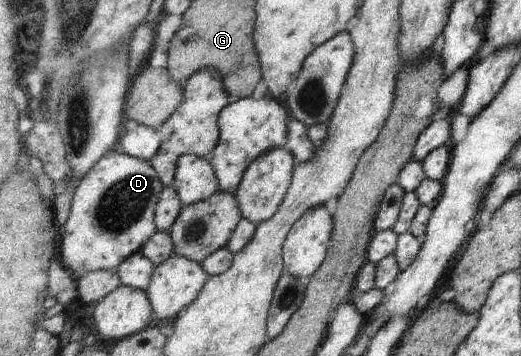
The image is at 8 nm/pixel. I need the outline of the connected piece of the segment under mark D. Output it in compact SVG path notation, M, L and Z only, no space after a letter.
M110 150L85 175L79 183L72 199L69 220L65 223L59 237L59 257L75 275L81 277L96 270L116 270L124 286L132 286L145 292L153 276L154 262L141 251L159 230L155 224L156 211L164 189L156 168L146 160L121 151Z

